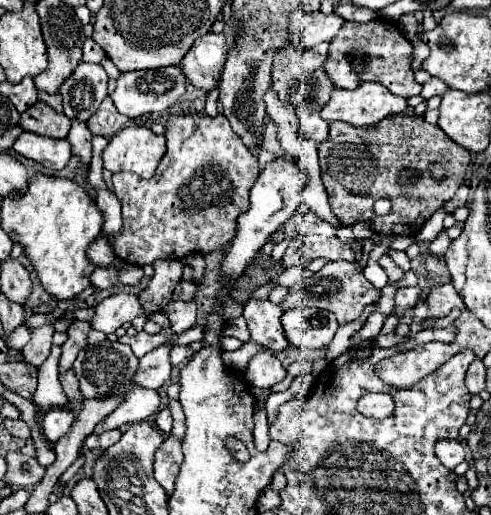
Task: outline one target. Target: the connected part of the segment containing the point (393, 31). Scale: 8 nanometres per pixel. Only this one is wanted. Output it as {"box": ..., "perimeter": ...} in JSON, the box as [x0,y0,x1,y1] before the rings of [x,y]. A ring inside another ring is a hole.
{"box":[326,20,420,98],"perimeter":[[[380,20],[368,22],[366,26],[356,22],[346,22],[342,30],[338,32],[338,38],[330,42],[328,60],[326,60],[326,72],[330,74],[332,82],[338,88],[358,88],[362,82],[378,82],[386,86],[392,94],[410,98],[414,94],[420,94],[420,84],[414,80],[414,72],[410,68],[412,64],[412,44],[402,36],[400,28],[392,20]]]}

